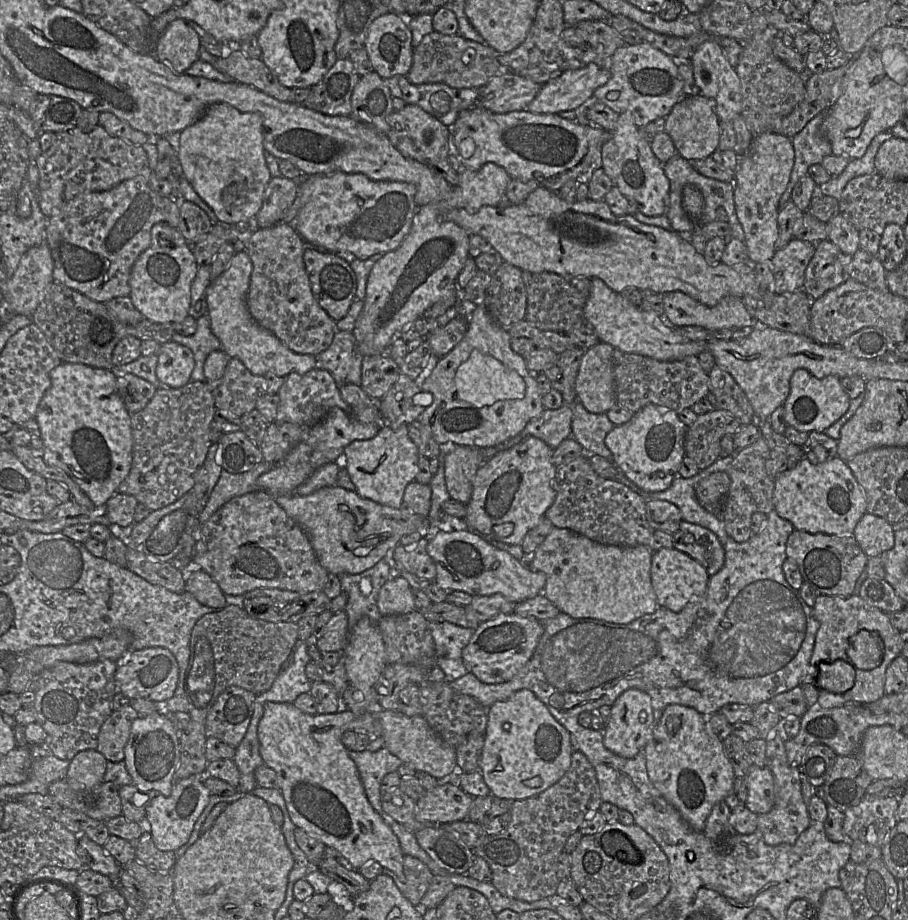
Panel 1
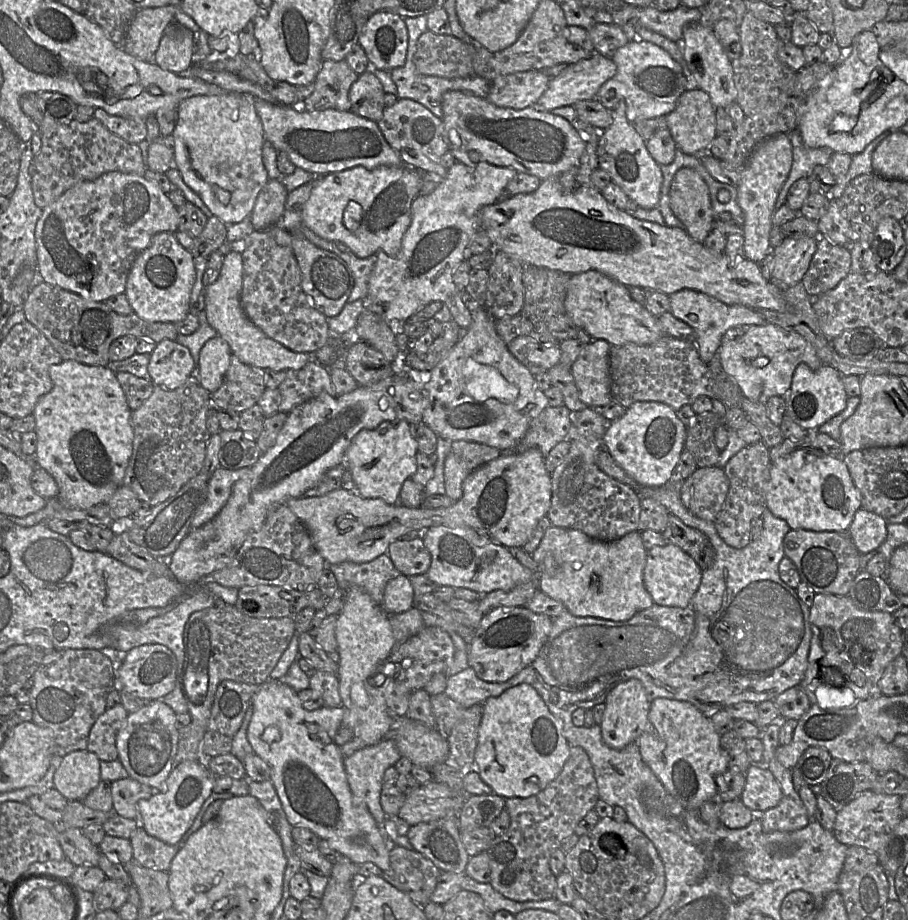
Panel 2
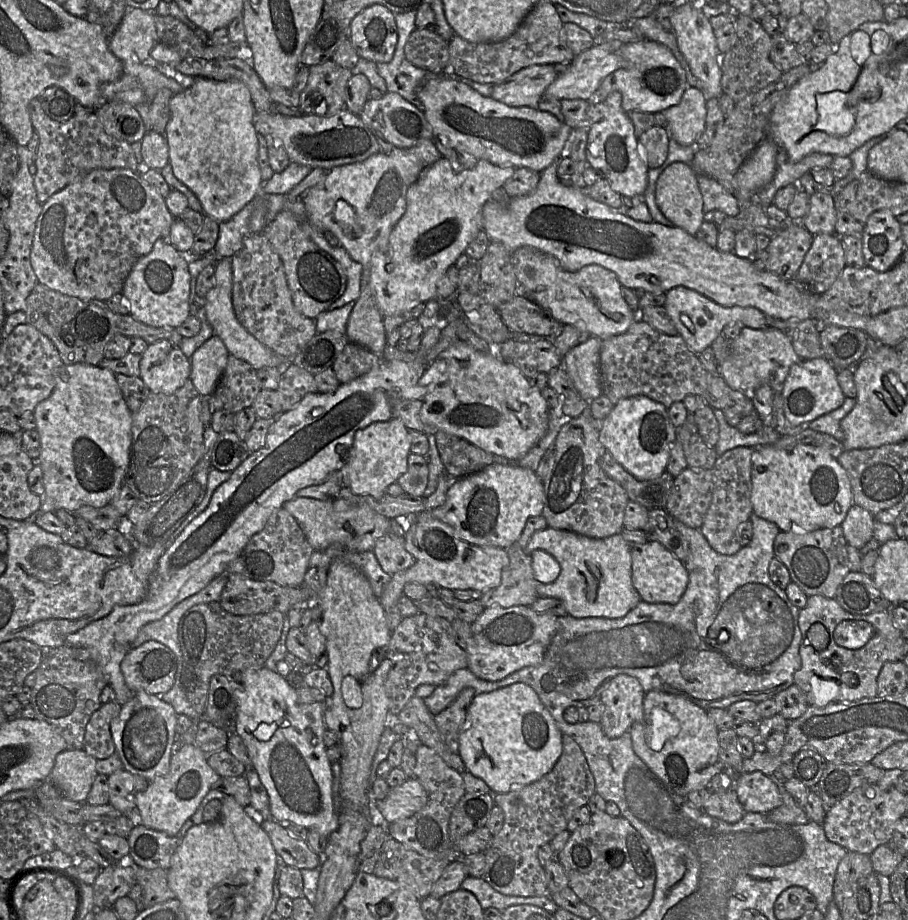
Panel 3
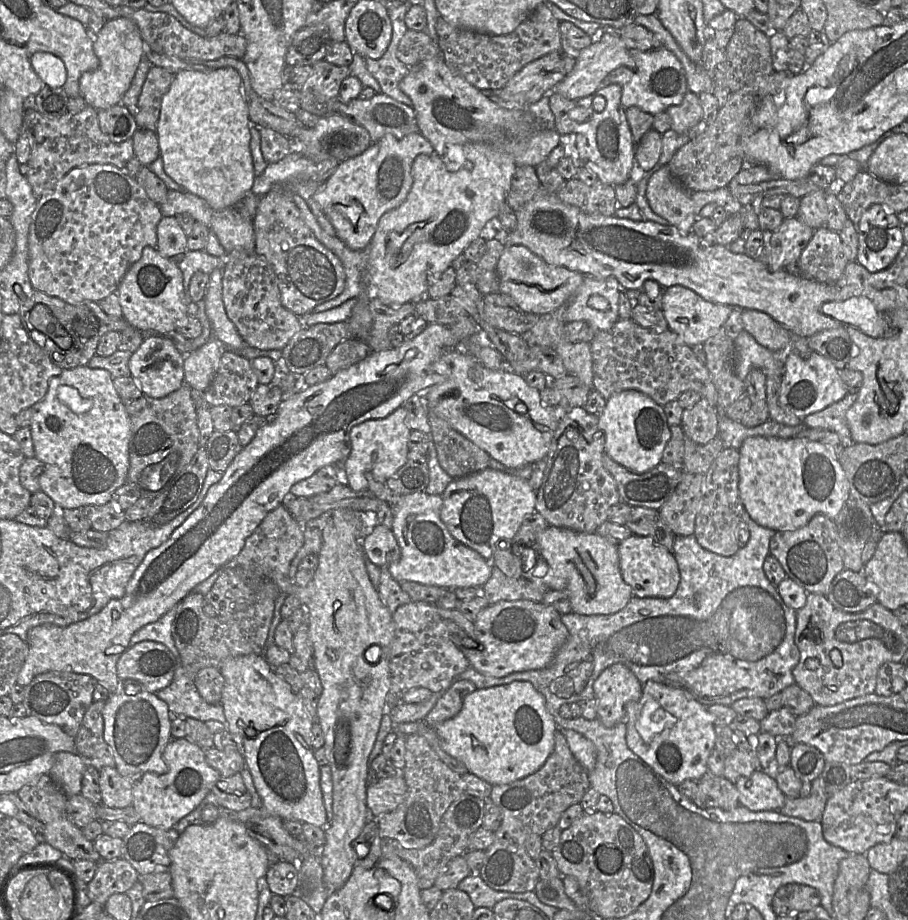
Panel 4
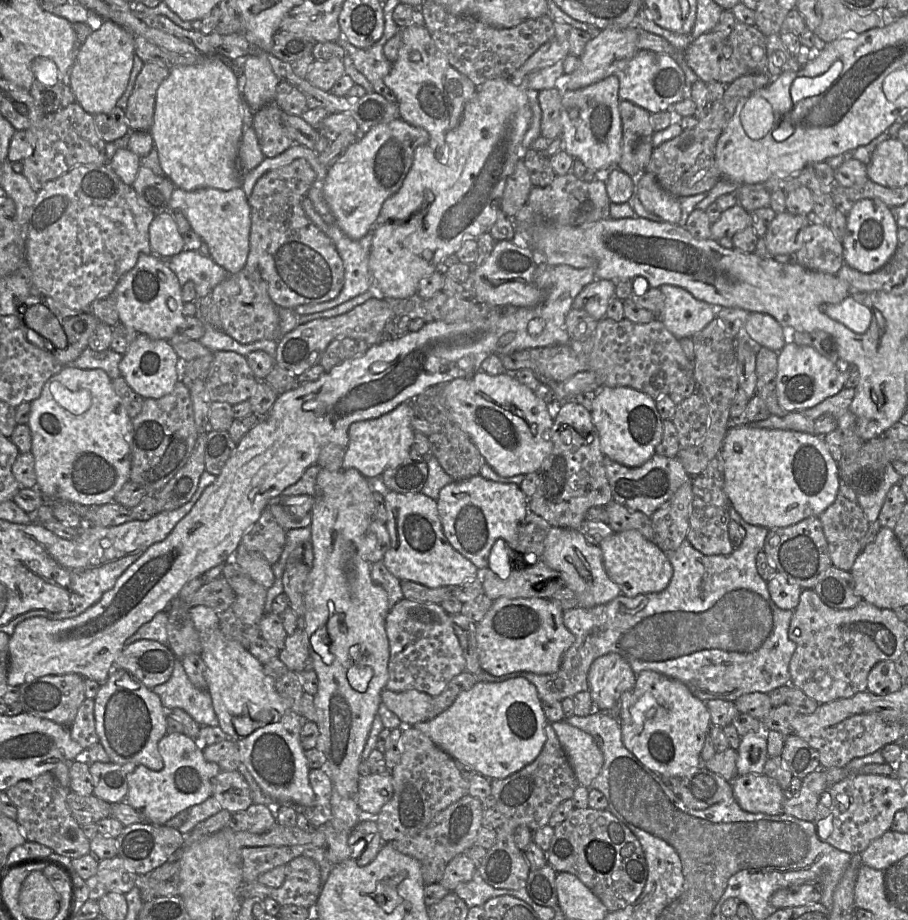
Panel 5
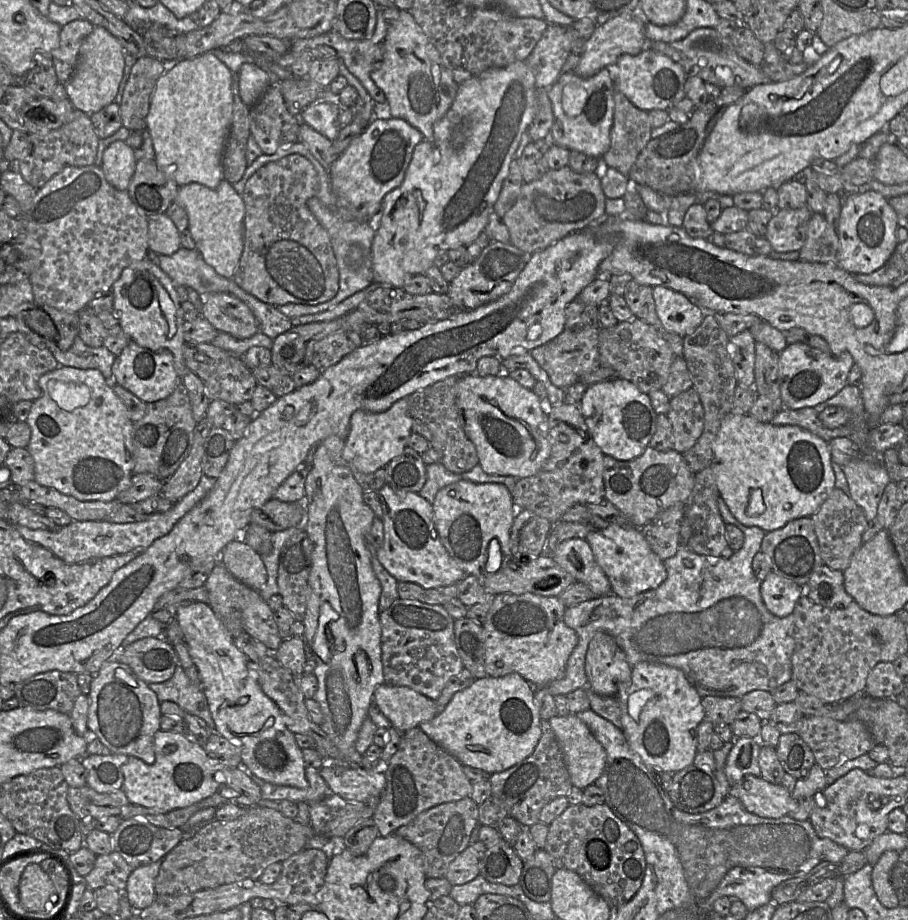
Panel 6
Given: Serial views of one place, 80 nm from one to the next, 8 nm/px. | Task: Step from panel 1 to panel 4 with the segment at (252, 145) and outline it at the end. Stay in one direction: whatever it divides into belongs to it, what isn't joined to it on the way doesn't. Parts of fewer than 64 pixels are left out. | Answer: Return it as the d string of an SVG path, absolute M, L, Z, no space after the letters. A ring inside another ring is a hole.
M231 67L214 70L182 70L162 98L156 134L165 173L216 211L237 205L251 193L256 175L250 150L249 110L241 77Z

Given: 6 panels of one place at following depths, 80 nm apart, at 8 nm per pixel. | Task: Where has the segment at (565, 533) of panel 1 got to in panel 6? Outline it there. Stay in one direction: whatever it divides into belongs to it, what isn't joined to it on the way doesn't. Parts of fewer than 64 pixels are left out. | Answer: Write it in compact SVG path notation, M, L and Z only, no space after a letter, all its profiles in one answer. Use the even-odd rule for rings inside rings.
M570 538L562 541L552 557L576 582L587 584L596 597L612 593L609 579L597 564L585 539Z

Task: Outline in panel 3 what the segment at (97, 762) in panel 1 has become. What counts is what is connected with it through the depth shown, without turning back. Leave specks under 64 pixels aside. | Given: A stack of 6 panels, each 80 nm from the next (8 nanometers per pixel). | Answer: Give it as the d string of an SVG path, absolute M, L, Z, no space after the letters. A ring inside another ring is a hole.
M64 750L57 754L49 780L62 796L85 803L98 772L94 757L81 750Z

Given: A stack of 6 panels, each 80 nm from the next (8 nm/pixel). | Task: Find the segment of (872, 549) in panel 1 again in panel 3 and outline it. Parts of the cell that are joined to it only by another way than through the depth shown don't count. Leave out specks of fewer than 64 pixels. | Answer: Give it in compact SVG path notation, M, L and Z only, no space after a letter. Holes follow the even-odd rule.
M853 504L840 525L847 543L858 549L873 537L875 516L863 507Z

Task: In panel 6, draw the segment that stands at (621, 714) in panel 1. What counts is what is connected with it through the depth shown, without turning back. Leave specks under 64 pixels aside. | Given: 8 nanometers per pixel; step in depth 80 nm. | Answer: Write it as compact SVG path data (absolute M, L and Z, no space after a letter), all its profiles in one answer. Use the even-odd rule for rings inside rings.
M600 631L593 636L585 658L591 690L601 696L616 696L630 682L632 667L610 634Z

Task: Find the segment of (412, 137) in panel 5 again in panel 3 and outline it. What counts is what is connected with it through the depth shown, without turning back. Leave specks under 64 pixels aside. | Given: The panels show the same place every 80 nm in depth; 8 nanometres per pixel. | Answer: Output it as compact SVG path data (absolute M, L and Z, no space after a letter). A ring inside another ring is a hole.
M424 139L410 148L394 148L389 153L379 152L362 162L335 167L305 195L303 203L307 217L321 232L330 232L336 236L355 261L368 266L375 251L387 252L389 236L406 211L410 186L417 181L424 168L442 157L433 140Z

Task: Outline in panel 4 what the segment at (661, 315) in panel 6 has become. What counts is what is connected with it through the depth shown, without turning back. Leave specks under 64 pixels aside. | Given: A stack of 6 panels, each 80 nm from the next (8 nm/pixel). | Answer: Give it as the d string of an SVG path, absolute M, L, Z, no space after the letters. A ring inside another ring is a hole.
M673 285L664 289L662 310L668 328L677 334L688 346L703 344L711 337L729 317L736 307L714 304L704 300L694 291L681 285Z

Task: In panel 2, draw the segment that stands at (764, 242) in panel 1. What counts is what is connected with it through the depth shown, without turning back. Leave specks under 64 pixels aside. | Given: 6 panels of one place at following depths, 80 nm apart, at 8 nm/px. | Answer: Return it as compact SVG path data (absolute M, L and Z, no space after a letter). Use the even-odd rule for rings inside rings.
M778 133L760 142L739 170L737 202L743 211L744 256L753 262L762 261L772 250L770 233L772 217L779 193L789 175L793 162L788 134Z

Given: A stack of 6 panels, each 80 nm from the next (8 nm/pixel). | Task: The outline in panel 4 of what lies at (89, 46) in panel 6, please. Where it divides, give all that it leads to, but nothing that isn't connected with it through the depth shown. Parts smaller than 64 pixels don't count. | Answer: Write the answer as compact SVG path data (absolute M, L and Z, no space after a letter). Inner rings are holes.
M115 18L107 20L95 35L93 50L99 59L99 66L81 75L79 90L87 105L98 111L121 103L124 94L131 86L140 61L145 56L146 44L133 21L127 18Z

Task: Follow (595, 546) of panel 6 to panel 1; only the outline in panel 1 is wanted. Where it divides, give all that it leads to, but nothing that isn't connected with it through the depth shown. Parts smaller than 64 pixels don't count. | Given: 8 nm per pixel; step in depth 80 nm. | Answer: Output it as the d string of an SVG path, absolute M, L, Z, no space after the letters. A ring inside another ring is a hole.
M661 547L653 552L650 574L658 607L664 607L673 612L681 611L689 602L703 596L710 578L698 561L674 547Z

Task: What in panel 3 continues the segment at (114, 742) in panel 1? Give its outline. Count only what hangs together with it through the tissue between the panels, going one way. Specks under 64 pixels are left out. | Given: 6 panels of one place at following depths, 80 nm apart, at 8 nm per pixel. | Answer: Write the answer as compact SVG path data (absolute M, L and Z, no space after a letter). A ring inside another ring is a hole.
M108 702L92 714L86 725L83 750L95 759L103 760L116 752L110 723L121 711L118 702Z

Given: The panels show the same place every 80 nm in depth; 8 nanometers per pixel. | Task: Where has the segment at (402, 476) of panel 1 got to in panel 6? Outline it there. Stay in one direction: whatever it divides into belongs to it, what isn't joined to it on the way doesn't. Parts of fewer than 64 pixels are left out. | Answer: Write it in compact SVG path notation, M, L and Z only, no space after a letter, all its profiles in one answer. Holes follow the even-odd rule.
M407 398L397 400L388 410L380 413L356 410L350 418L342 458L364 474L384 468L392 459L401 455L407 447L412 433L412 422Z

